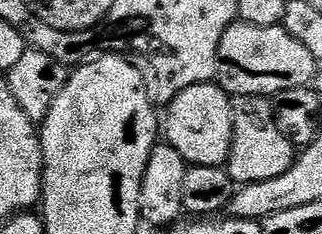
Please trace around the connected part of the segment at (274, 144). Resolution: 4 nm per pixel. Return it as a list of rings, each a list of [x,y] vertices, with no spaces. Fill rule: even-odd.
[[[235,97],[233,101],[233,143],[225,166],[236,186],[252,185],[285,175],[295,162],[297,149],[287,134],[275,126],[275,110],[266,97]]]

